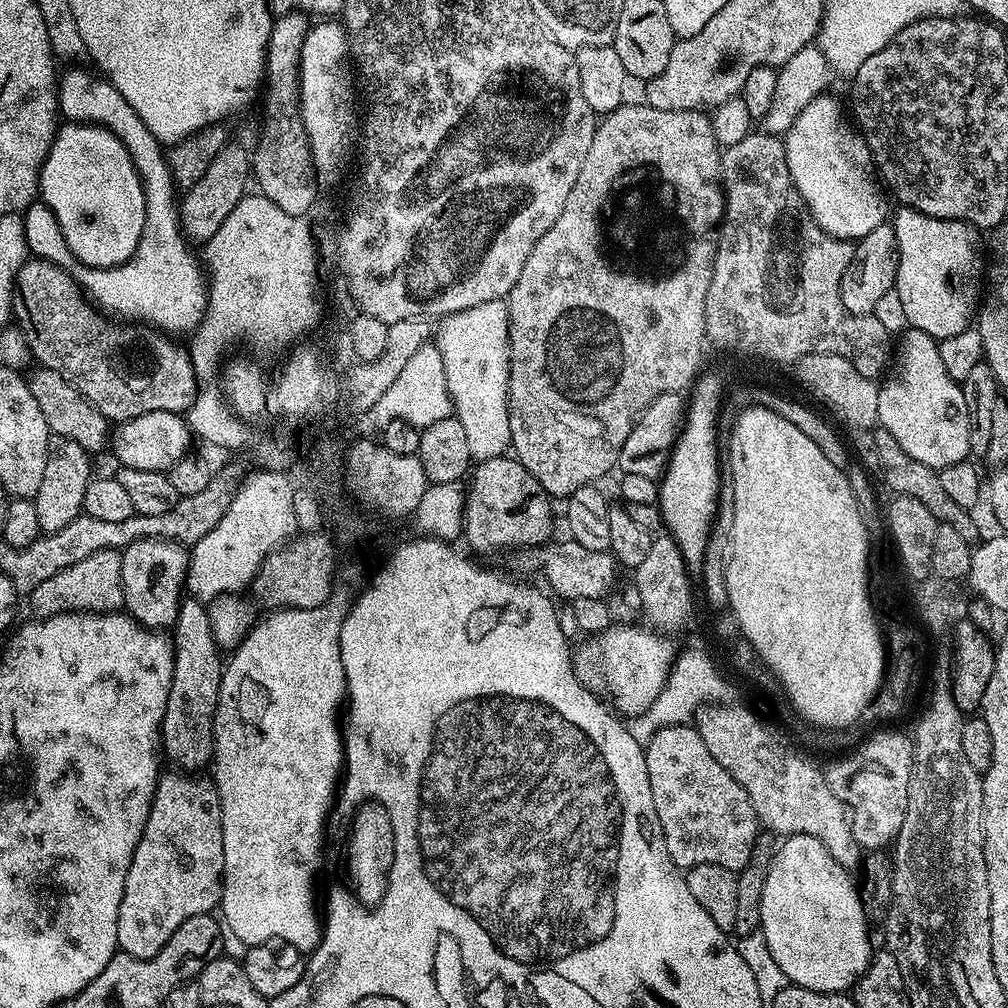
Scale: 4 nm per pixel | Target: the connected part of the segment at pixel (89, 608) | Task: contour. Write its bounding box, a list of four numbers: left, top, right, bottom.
[30,548,124,617]

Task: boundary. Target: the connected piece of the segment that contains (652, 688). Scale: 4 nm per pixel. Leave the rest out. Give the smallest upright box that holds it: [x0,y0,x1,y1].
[578,622,674,714]

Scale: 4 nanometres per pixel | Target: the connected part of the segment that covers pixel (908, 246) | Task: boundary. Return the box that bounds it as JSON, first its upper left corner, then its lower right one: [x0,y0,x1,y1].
[890,207,986,342]

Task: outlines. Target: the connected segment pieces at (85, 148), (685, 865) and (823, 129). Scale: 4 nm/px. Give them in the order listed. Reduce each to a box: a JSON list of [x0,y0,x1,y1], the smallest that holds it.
[[38,123,146,268],[644,724,758,874],[782,94,890,242]]

